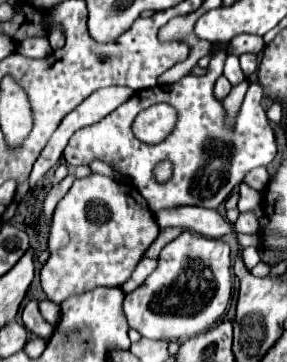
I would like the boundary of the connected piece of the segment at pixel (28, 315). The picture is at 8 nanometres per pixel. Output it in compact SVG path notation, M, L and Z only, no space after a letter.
M32 300L32 302L28 302L28 304L24 306L22 322L24 322L24 328L26 328L28 332L32 332L32 334L36 334L36 336L40 336L40 338L44 338L44 340L48 340L50 334L52 334L52 330L54 330L54 326L48 324L48 322L40 316L40 312L38 312L38 302L36 302L36 300Z

